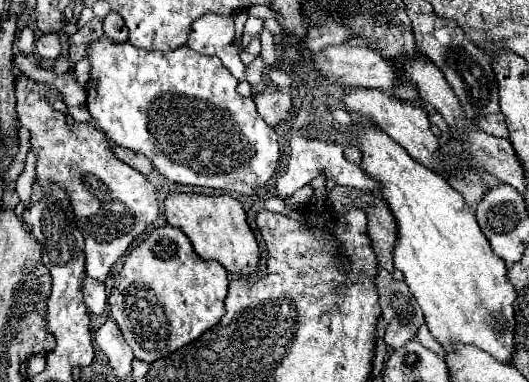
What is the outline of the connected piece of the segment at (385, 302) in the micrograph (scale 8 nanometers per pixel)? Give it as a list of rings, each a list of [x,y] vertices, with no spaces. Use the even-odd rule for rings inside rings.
[[[383,267],[377,269],[375,289],[379,293],[381,313],[389,323],[385,331],[385,343],[397,349],[411,341],[417,329],[423,325],[421,307],[417,307],[409,287],[403,281],[395,281]]]

